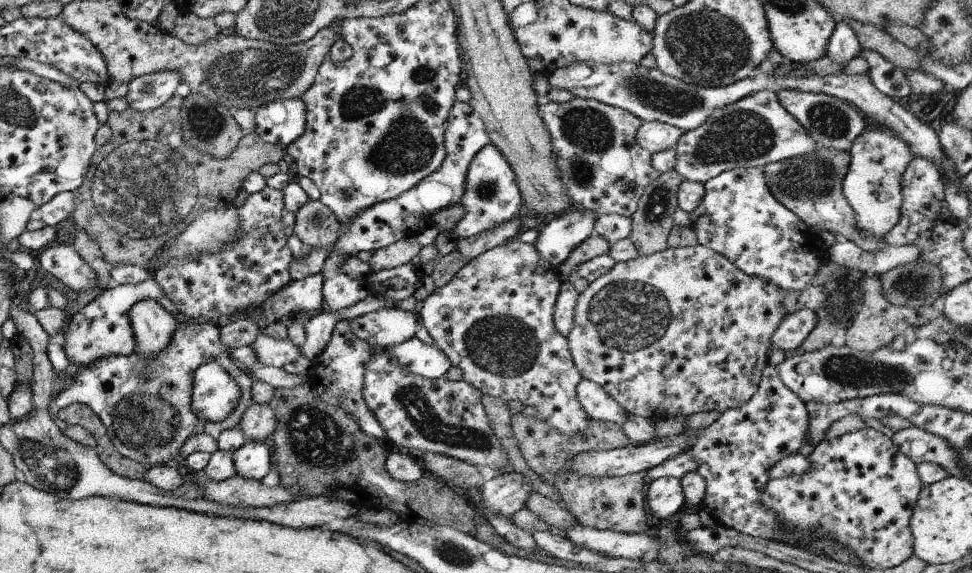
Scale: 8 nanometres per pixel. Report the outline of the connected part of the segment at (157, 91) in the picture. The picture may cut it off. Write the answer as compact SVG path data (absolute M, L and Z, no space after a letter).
M172 70L152 72L130 82L126 102L132 110L154 110L169 101L182 84L182 76Z

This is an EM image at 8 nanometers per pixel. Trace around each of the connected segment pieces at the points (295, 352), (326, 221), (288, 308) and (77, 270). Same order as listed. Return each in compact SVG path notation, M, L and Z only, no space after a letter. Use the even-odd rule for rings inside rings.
M262 332L258 334L258 338L250 346L256 354L256 360L264 366L282 369L286 364L296 362L298 356L303 356L302 349L294 346L290 339L275 339L264 335Z
M311 198L298 212L293 213L290 225L302 244L322 250L328 250L344 231L344 226L332 210L320 200ZM314 218L320 218L320 222L314 222Z
M322 272L308 276L308 278L292 279L292 282L288 282L286 286L280 288L280 292L272 294L272 298L262 302L262 314L274 316L274 319L283 318L283 322L289 323L290 319L284 318L284 316L290 316L298 310L304 312L316 312L320 308L324 310L323 286Z
M72 244L48 245L39 257L41 272L50 273L58 278L68 290L76 294L96 288L96 272L74 250Z

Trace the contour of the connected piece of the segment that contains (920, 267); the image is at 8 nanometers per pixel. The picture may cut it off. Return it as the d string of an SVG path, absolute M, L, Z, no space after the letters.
M914 261L877 276L884 281L882 296L896 306L931 307L942 295L942 270L928 262Z

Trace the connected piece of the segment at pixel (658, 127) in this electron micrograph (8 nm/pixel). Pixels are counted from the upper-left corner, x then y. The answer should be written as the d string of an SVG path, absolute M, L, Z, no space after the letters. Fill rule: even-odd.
M643 121L636 132L636 142L650 154L675 148L684 132L680 128L658 121Z

